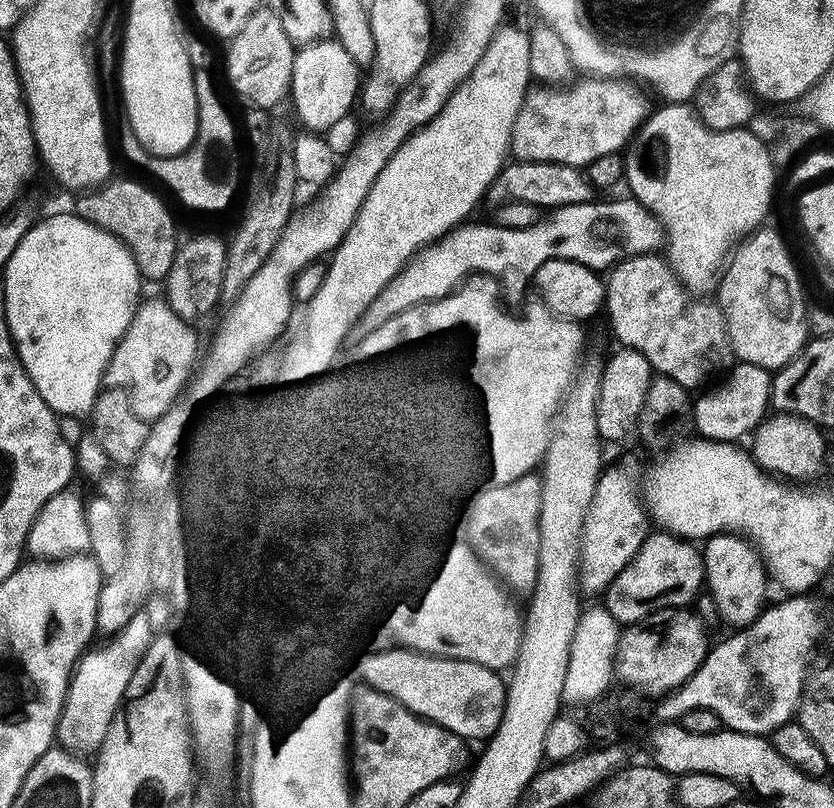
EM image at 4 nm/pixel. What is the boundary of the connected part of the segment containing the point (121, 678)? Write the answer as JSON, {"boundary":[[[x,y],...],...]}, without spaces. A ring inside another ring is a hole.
{"boundary":[[[147,611],[134,614],[130,622],[115,636],[105,639],[105,644],[89,647],[76,663],[72,671],[72,681],[68,683],[68,693],[64,699],[64,709],[56,727],[56,740],[59,747],[77,754],[95,754],[99,752],[106,738],[106,730],[110,730],[110,722],[119,710],[126,694],[126,686],[130,686],[130,678],[134,678],[135,668],[146,654],[152,642],[154,629]]]}

